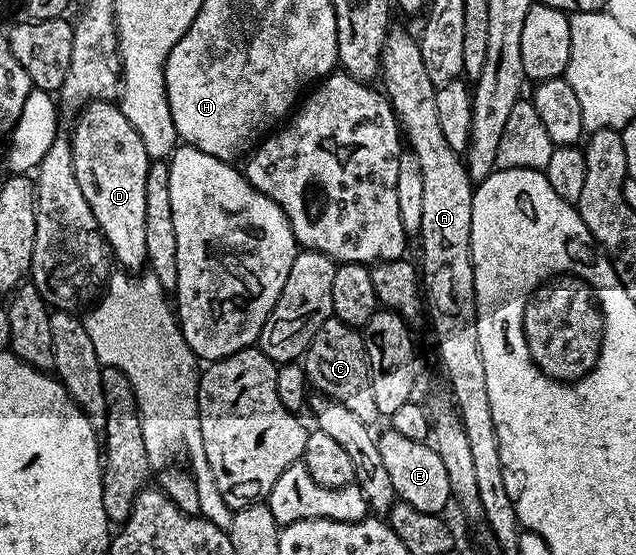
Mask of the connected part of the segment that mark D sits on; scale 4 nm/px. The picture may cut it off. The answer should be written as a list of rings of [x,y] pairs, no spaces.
[[[110,100],[90,101],[74,120],[75,129],[69,132],[69,139],[77,186],[81,186],[81,194],[85,194],[85,202],[89,202],[99,229],[111,247],[114,263],[118,267],[120,264],[123,270],[142,269],[147,262],[145,176],[151,165],[145,146],[137,130],[129,126],[122,107]]]

